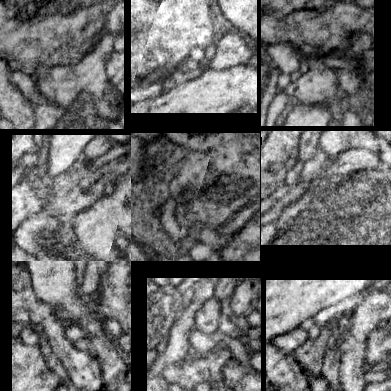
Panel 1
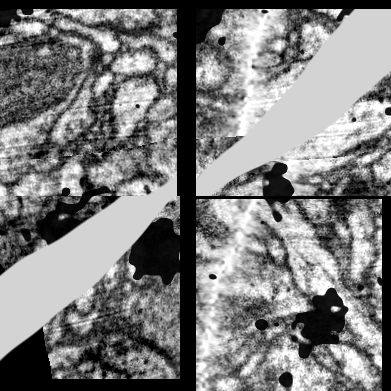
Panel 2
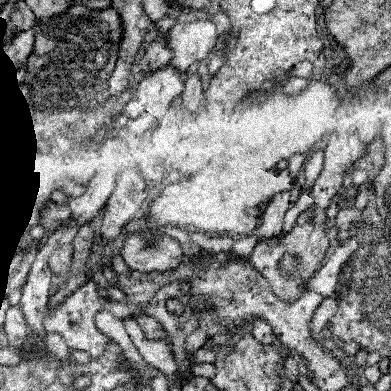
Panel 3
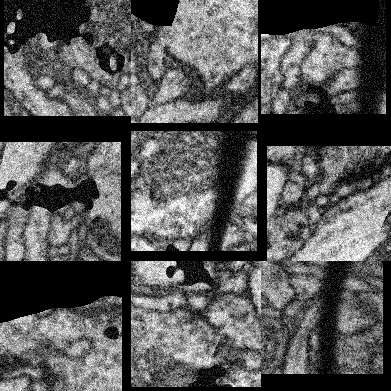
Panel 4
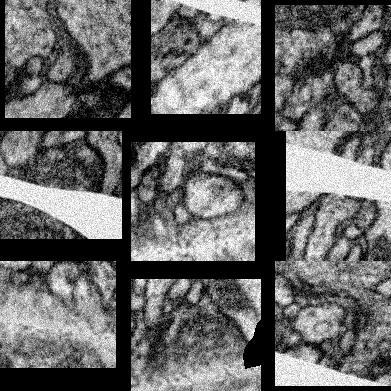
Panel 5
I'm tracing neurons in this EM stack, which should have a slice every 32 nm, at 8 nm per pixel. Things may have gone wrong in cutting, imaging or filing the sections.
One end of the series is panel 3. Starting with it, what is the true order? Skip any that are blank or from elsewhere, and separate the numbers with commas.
3, 5, 4, 1, 2

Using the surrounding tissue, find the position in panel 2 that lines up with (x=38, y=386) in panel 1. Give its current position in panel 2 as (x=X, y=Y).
(x=310, y=381)

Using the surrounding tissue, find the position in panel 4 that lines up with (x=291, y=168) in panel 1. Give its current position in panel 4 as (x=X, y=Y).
(x=276, y=96)

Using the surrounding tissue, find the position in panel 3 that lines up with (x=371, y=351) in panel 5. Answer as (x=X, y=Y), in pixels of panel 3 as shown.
(x=238, y=79)

